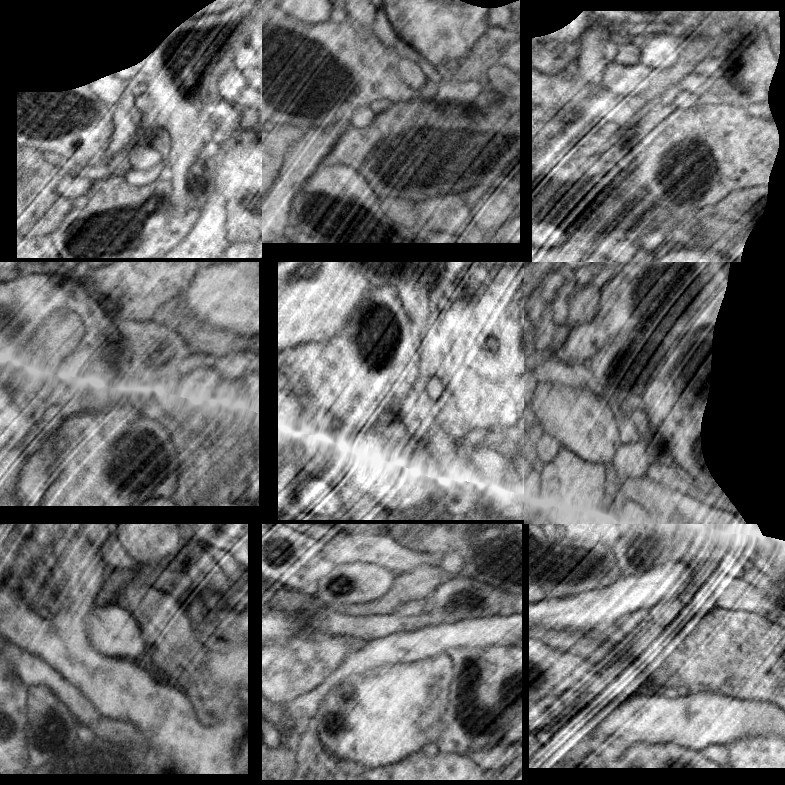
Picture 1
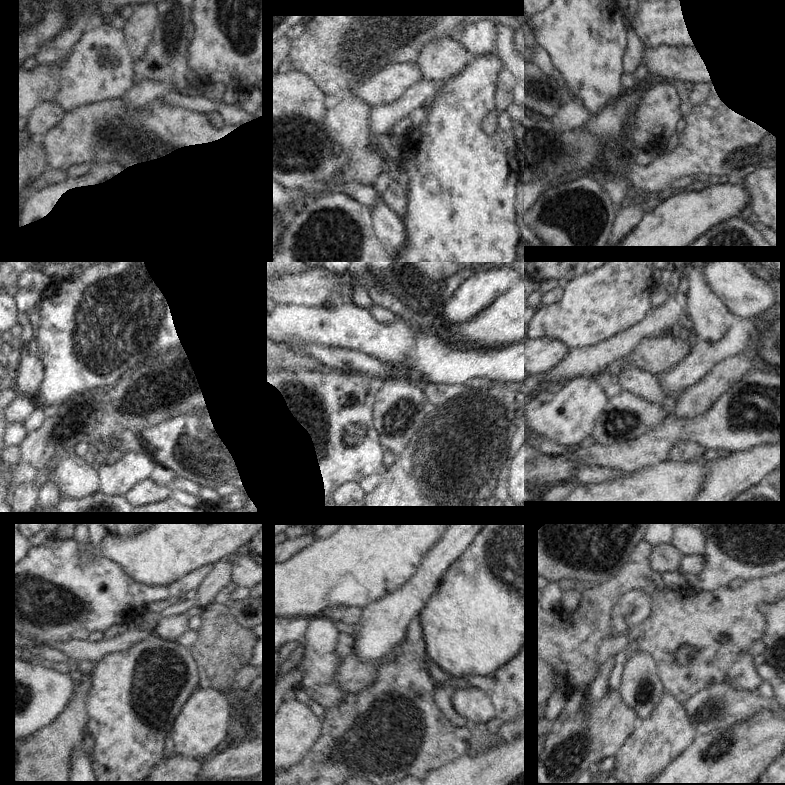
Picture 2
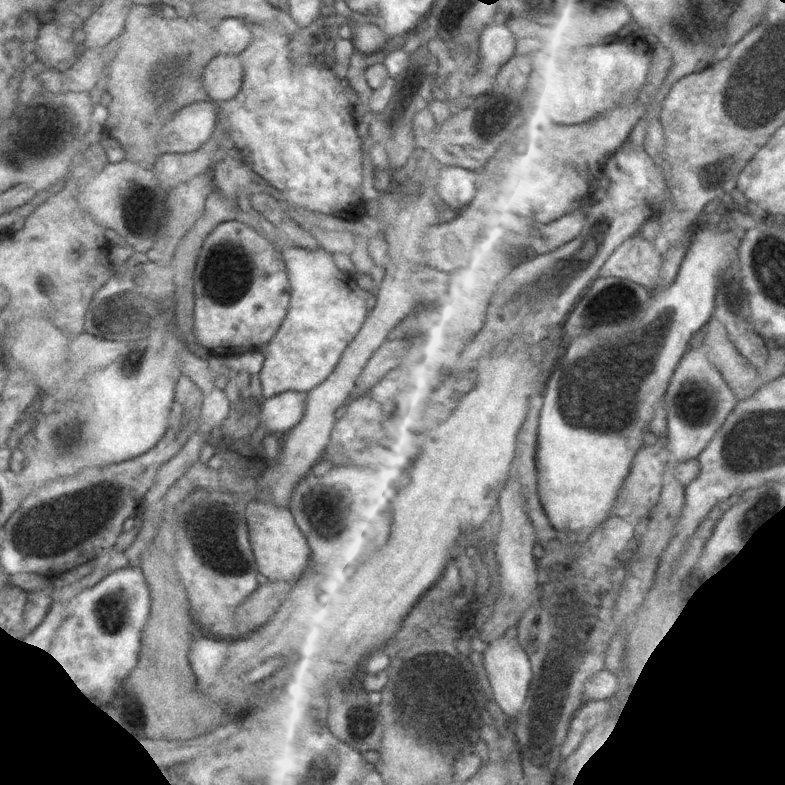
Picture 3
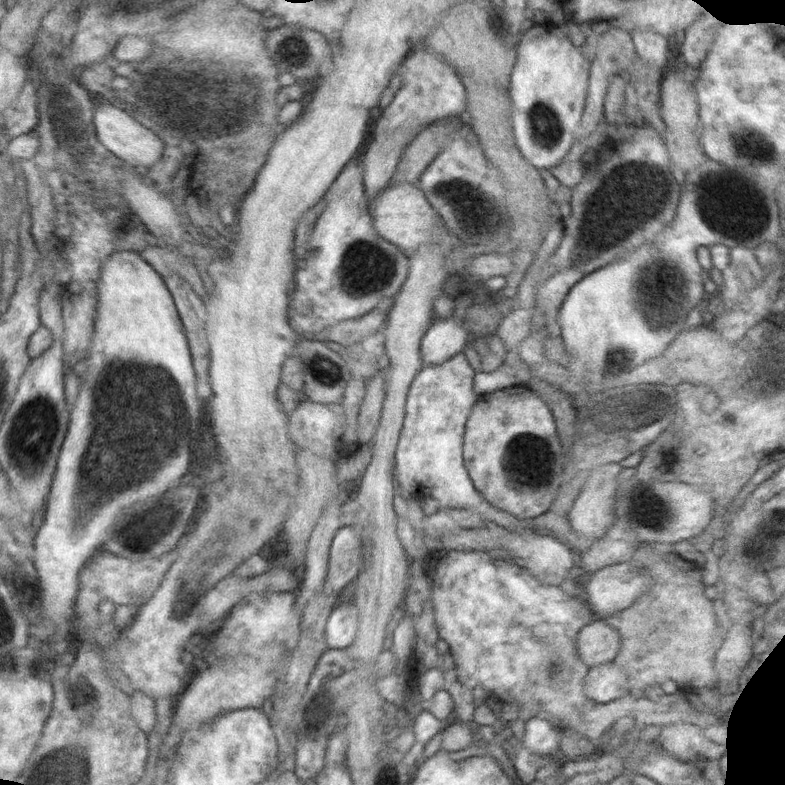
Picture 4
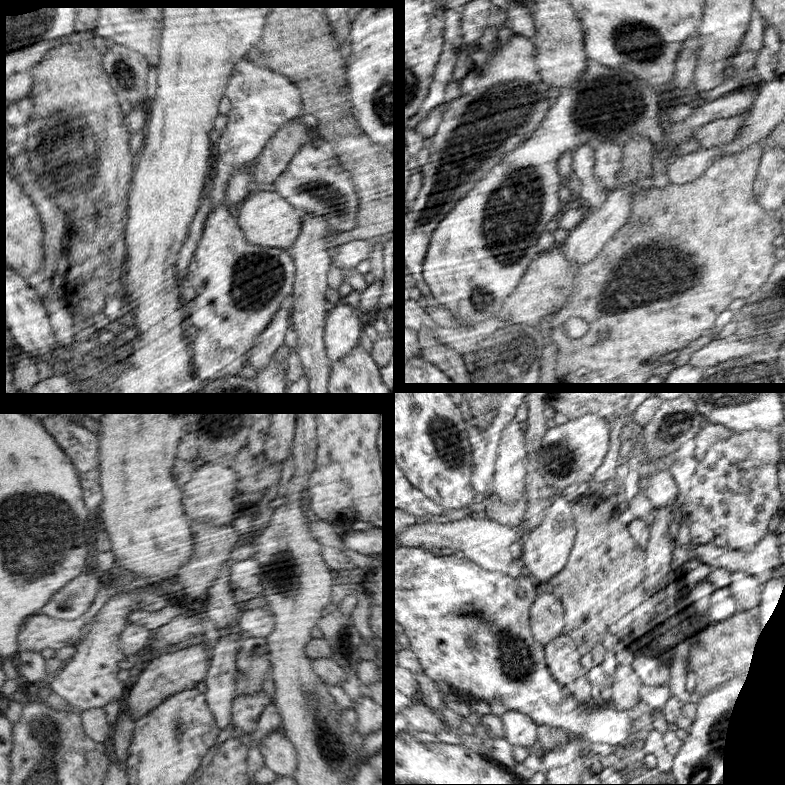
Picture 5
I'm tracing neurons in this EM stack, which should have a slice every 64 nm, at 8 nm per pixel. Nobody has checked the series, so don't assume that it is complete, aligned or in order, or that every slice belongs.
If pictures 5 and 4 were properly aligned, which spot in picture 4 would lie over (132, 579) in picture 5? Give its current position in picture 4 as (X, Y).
(236, 519)

